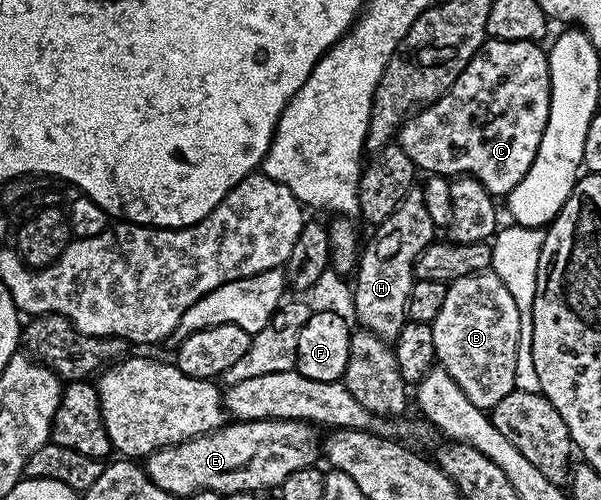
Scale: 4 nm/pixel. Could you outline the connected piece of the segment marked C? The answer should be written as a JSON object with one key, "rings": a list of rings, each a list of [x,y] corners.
{"rings":[[[496,38],[483,46],[469,60],[469,64],[457,76],[454,84],[440,98],[416,110],[397,131],[397,145],[413,160],[424,175],[448,180],[460,176],[477,179],[492,196],[505,196],[529,172],[537,148],[541,148],[541,136],[545,136],[545,124],[549,120],[551,77],[547,50],[540,43],[525,40],[501,40]]]}

